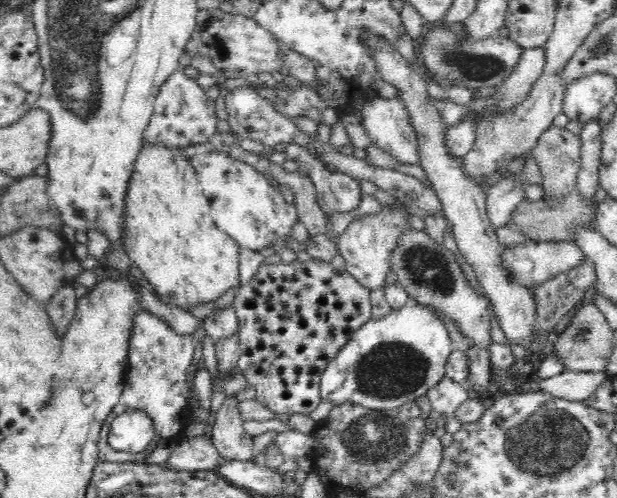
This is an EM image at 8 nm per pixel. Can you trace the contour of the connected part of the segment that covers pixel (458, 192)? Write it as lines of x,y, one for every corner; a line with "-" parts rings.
377,42
376,45
380,47
380,54
377,55
377,59
380,60
381,70
384,71
385,81
399,89
399,97
403,98
409,106
411,125
417,130
421,139
420,164
431,180
433,190
445,206
447,217
454,226
458,248
475,270
479,283
494,306
495,315
504,334
509,339
509,343
515,343
526,348
529,344
528,337
533,333
533,326
535,325
536,299
531,289
511,284
506,279
506,273
501,272
501,268
499,268
498,251
503,245
495,237
495,231
486,210
486,196
471,183
470,178
463,175
460,168
461,159
451,161
445,153
441,134
443,133
443,125
440,125
439,112
429,104
429,94
427,94
425,83
421,78
422,75
413,73
404,64
400,54
390,51
384,43

